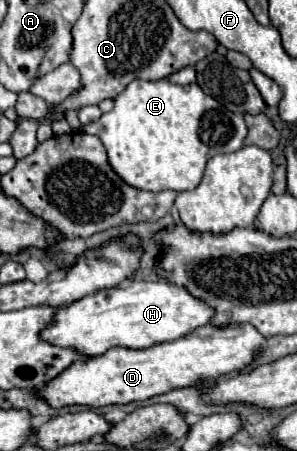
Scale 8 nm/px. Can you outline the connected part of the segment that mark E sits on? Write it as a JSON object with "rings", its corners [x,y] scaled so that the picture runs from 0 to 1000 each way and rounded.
{"rings":[[[451,175],[391,220],[384,242],[350,251],[330,268],[283,282],[290,295],[343,308],[364,335],[364,361],[431,406],[438,415],[485,424],[633,424],[653,419],[687,384],[694,357],[734,339],[781,339],[822,326],[828,308],[828,273],[815,255],[788,255],[754,233],[741,233],[707,211],[673,202],[667,184],[646,188],[593,188],[566,175],[532,180],[478,180]]]}

